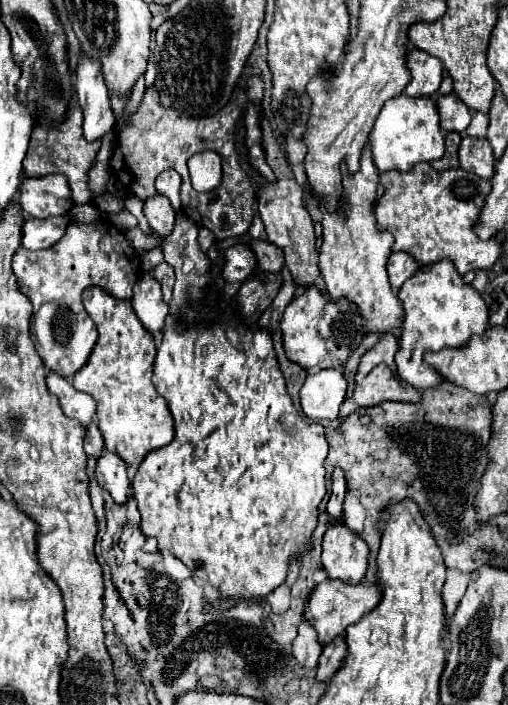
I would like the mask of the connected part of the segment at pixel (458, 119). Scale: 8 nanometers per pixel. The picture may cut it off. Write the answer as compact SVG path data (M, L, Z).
M447 94L437 100L439 116L441 116L441 128L445 132L463 132L467 130L471 122L469 108L457 94Z

